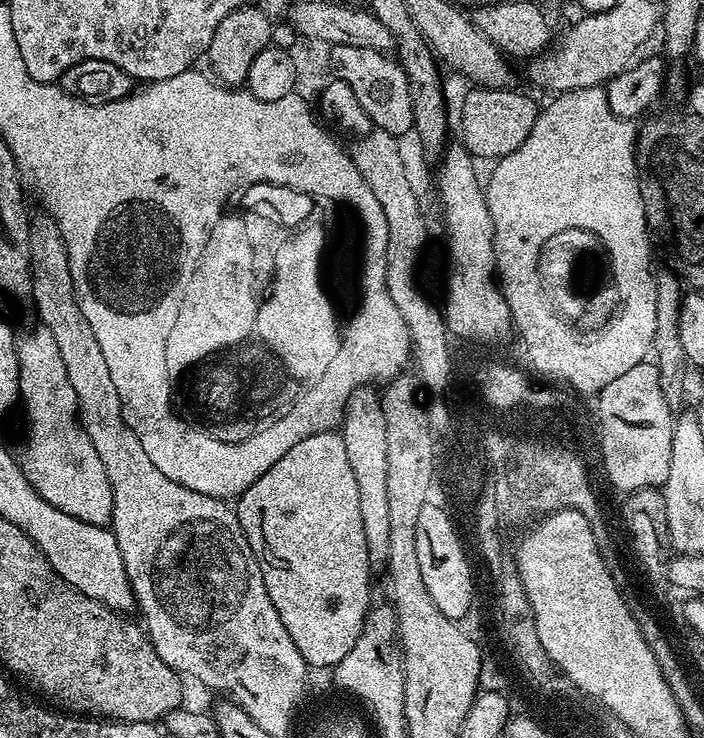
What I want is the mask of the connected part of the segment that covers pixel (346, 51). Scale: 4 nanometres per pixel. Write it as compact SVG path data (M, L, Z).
M341 44L331 45L330 52L332 52L330 68L335 79L350 86L377 129L388 131L395 138L402 137L403 132L413 131L408 76L391 55Z

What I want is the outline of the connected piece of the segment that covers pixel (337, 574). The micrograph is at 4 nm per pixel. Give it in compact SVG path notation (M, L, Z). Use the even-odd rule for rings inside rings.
M322 430L314 436L307 436L302 442L293 444L290 450L286 450L286 454L280 456L278 462L274 462L270 470L266 470L266 474L262 474L262 478L255 480L240 495L235 501L234 511L246 534L246 542L250 542L250 550L254 550L256 560L260 563L262 578L266 582L270 600L274 602L282 618L282 626L286 626L286 634L294 638L294 646L298 646L298 654L302 654L302 658L313 669L335 669L336 664L342 662L342 658L346 658L350 650L354 650L354 642L358 642L362 634L364 621L368 619L370 605L373 603L371 600L372 576L374 576L374 569L370 566L370 558L366 550L366 530L362 528L362 502L358 496L358 478L354 478L354 469L350 466L349 455L346 454L346 442L343 435L339 431Z

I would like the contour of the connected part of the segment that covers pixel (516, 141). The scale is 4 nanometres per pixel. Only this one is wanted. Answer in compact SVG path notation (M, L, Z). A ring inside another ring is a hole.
M473 87L473 92L460 108L459 143L477 161L497 162L513 154L530 137L538 113L538 105L524 92L512 92L509 87L490 89Z

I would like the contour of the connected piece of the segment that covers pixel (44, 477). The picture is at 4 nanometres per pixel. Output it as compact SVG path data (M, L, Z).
M47 330L17 343L22 408L28 411L28 442L20 456L27 480L44 500L80 521L107 525L111 521L113 494L102 476L102 458L79 421L77 396L66 378L62 356Z

